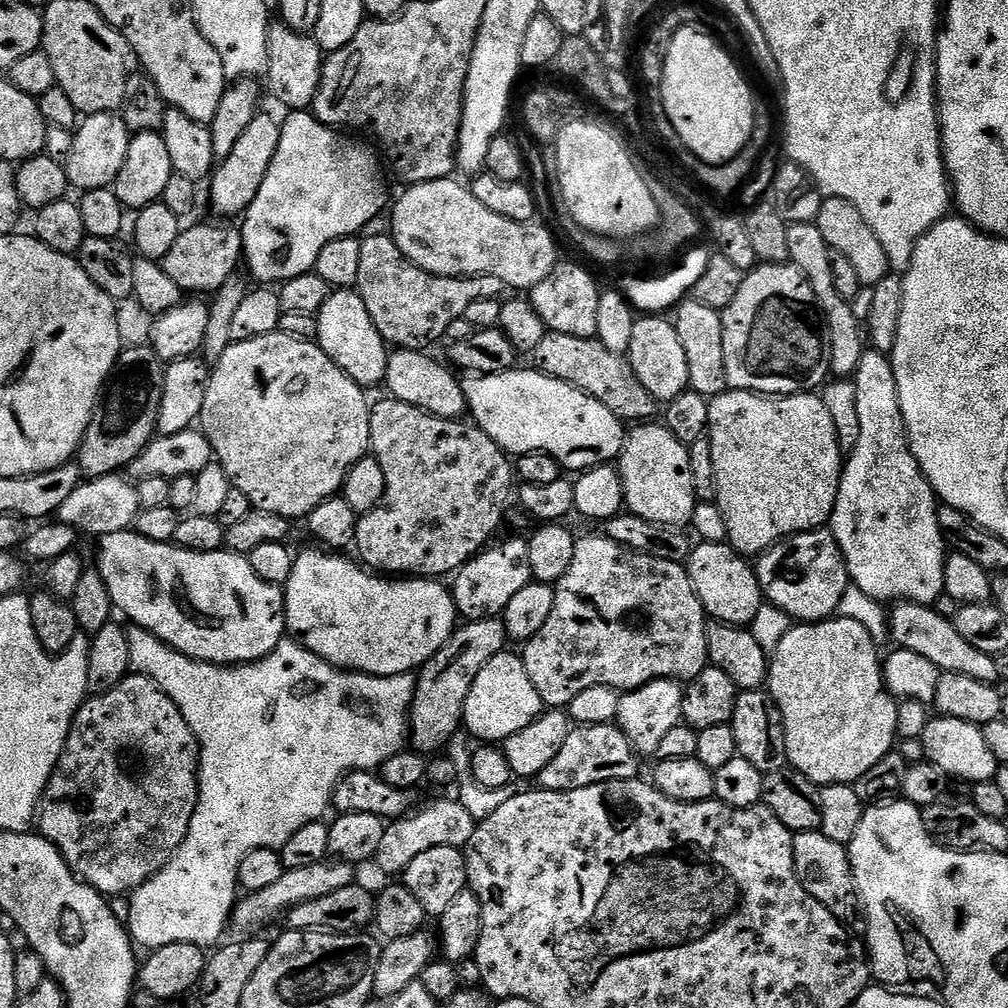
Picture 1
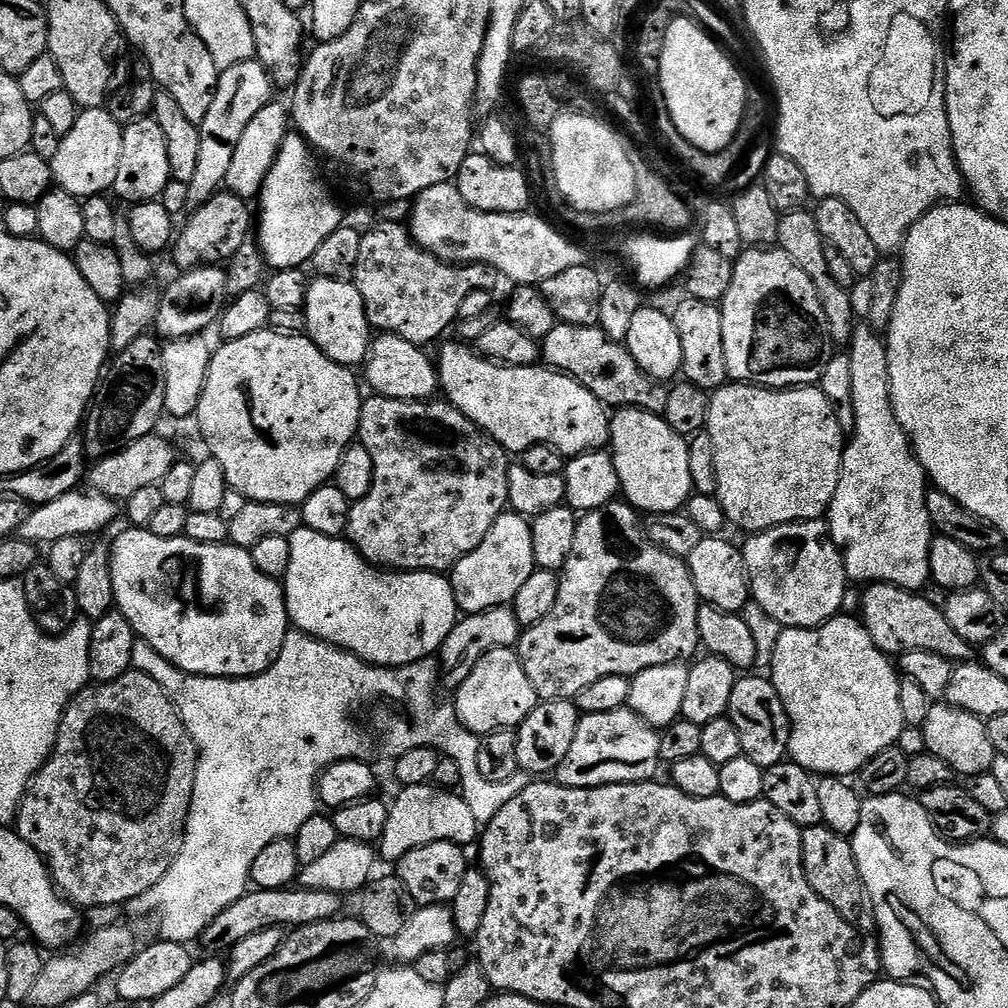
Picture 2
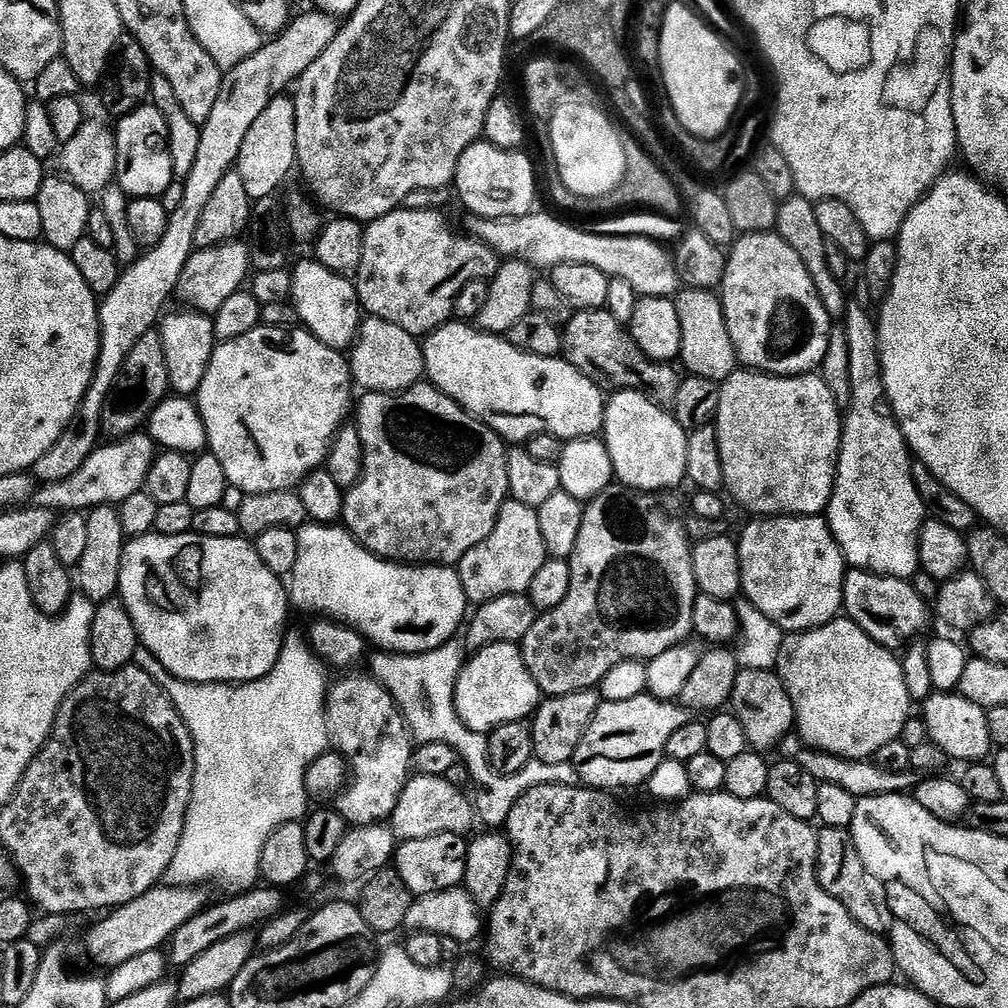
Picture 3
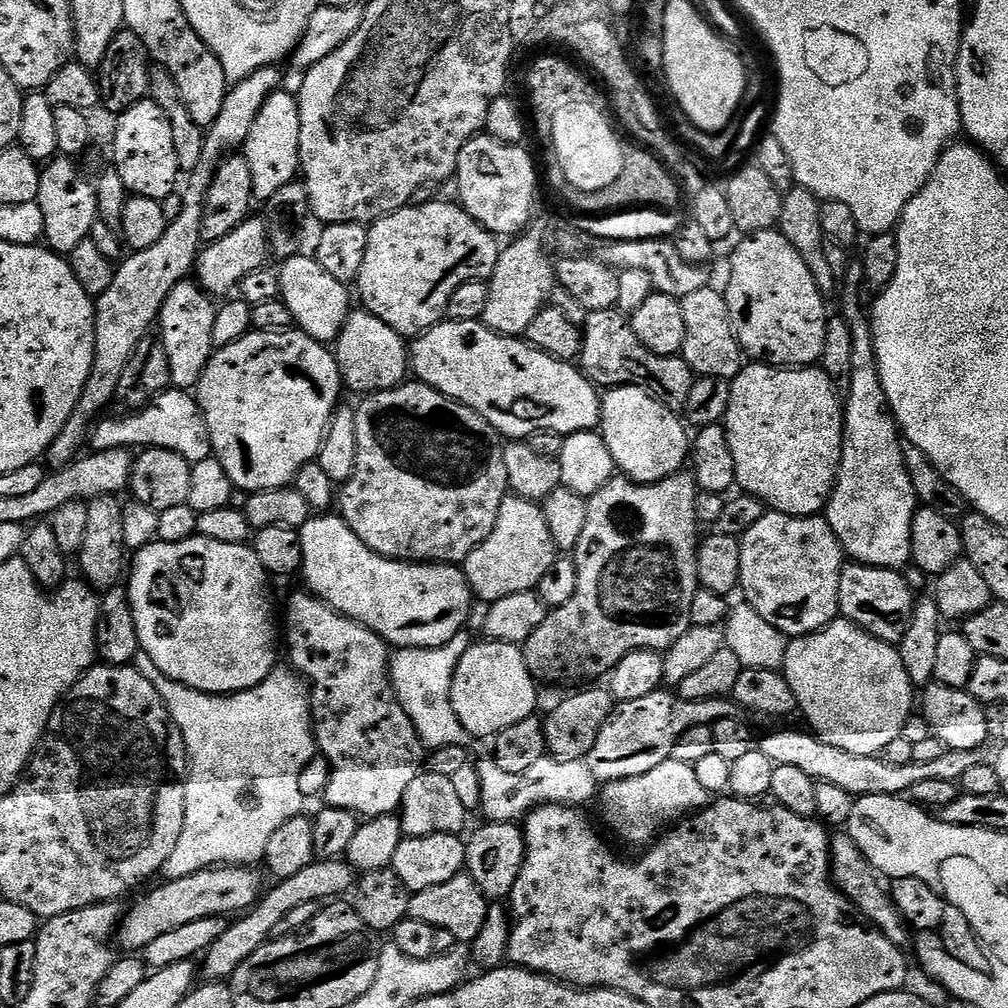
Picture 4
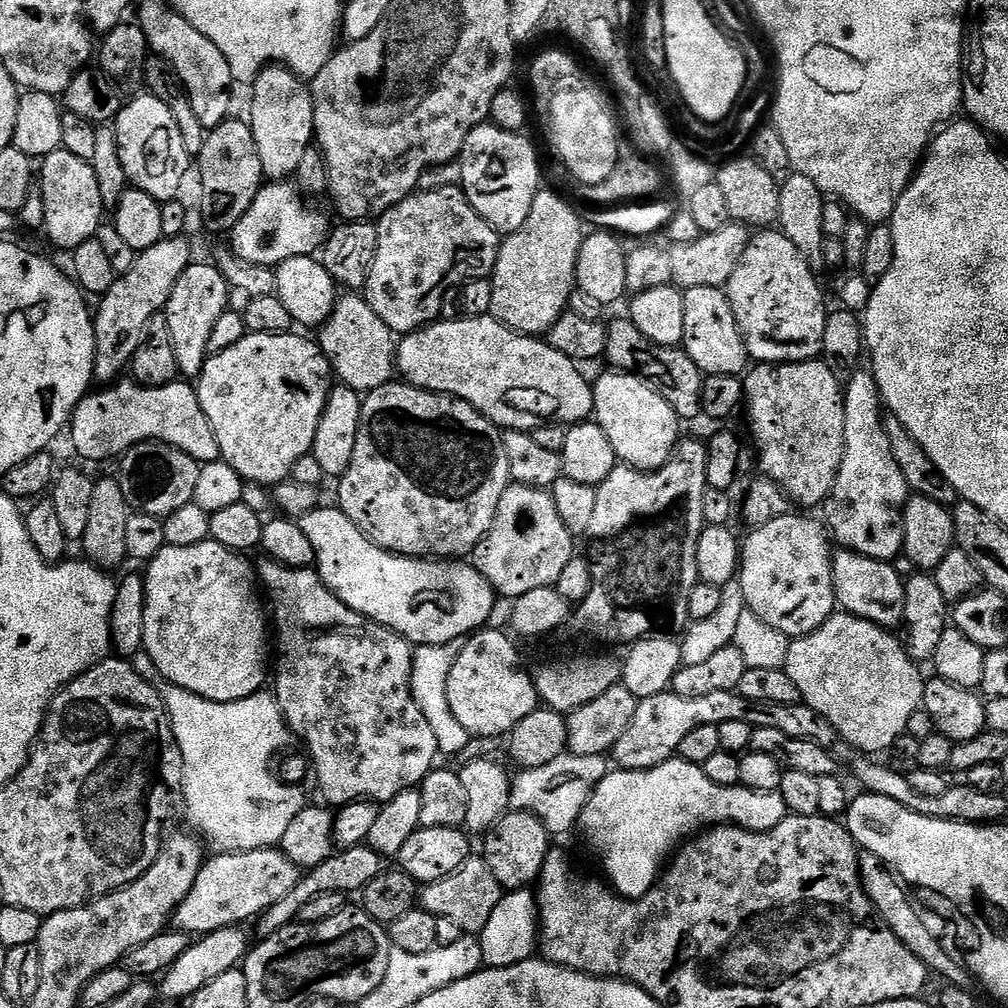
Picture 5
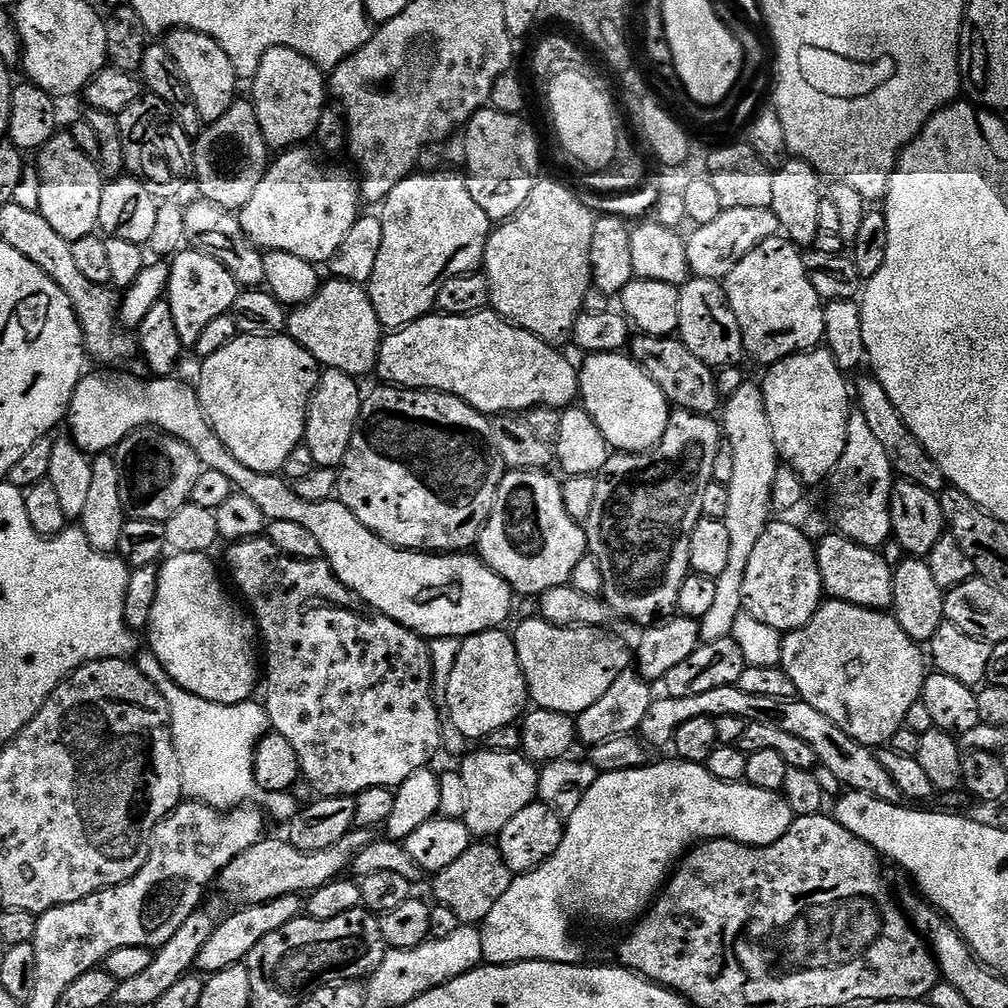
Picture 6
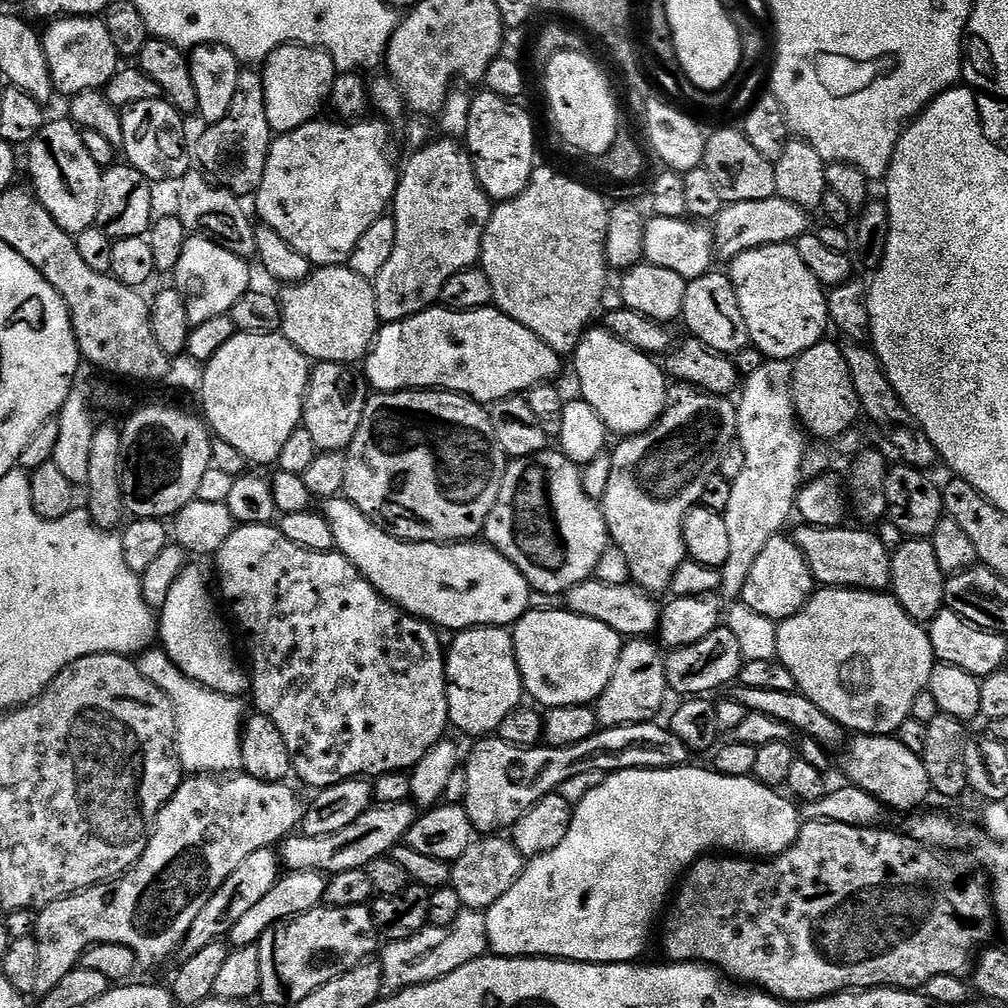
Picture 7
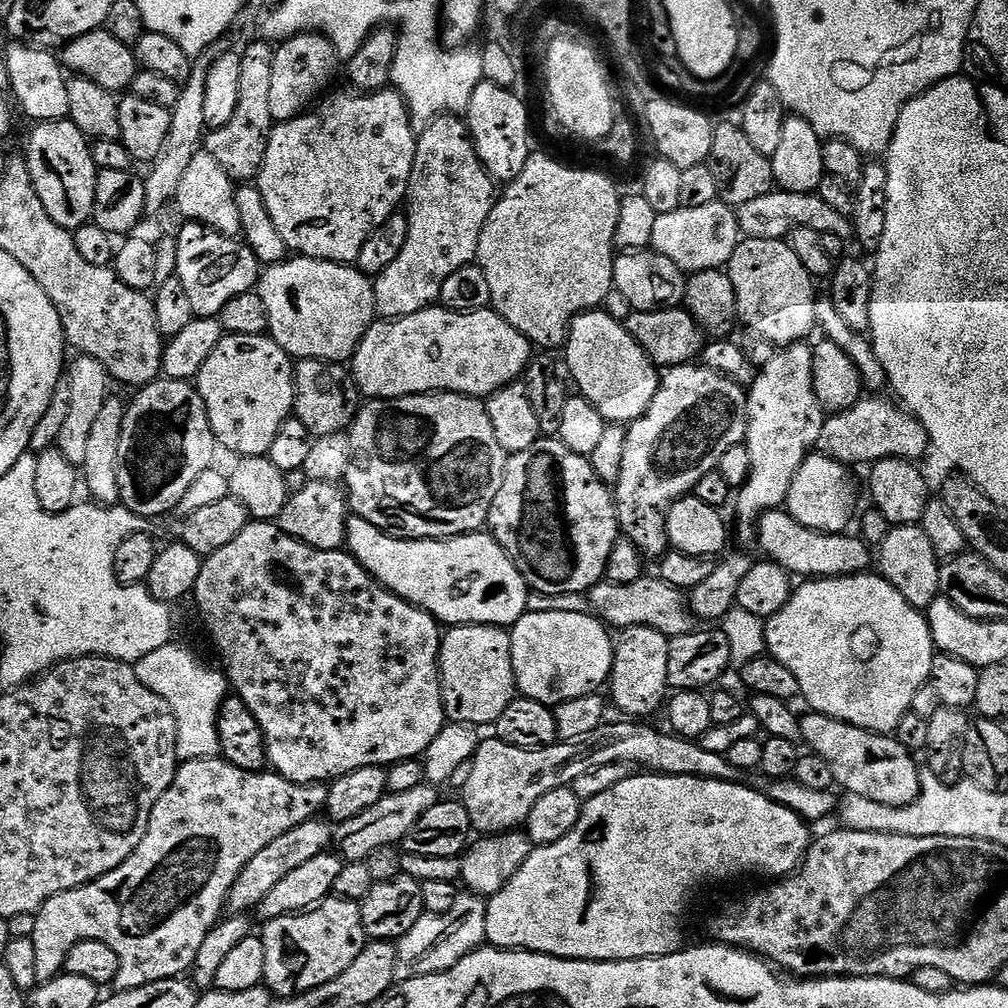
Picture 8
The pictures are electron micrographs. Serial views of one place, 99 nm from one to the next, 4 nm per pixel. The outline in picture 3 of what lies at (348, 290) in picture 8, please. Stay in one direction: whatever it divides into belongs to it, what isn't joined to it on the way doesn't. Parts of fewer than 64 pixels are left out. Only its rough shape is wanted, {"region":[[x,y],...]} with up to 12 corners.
{"region":[[368,318],[350,352],[355,387],[405,392],[426,376],[421,341]]}

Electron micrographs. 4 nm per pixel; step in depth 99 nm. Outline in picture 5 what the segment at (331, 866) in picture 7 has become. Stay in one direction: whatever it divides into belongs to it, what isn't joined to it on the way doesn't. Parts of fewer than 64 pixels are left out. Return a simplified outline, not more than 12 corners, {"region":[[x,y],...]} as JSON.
{"region":[[279,847],[209,855],[171,927],[255,921],[298,886]]}

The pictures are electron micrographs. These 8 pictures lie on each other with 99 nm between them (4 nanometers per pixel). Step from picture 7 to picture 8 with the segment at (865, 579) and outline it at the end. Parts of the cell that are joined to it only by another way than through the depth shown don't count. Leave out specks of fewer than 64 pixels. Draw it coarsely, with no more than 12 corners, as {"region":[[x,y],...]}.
{"region":[[787,510],[758,521],[758,545],[793,577],[859,576],[859,535],[807,528]]}

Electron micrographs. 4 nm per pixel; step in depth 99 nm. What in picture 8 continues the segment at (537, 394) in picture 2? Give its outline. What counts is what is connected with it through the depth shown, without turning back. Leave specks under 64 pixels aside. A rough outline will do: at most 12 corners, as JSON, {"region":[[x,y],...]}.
{"region":[[494,310],[373,323],[350,371],[374,400],[487,398],[533,345]]}

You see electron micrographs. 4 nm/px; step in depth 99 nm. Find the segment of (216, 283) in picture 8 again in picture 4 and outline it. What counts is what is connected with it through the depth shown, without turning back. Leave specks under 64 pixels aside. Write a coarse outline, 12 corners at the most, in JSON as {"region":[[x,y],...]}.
{"region":[[181,280],[162,302],[158,339],[171,387],[192,390],[214,351],[217,305]]}

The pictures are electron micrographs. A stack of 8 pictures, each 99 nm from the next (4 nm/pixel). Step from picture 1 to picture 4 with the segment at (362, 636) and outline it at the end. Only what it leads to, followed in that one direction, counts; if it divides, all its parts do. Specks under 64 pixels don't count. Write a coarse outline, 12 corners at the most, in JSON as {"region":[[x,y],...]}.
{"region":[[336,514],[298,531],[307,591],[393,649],[441,648],[474,597]]}

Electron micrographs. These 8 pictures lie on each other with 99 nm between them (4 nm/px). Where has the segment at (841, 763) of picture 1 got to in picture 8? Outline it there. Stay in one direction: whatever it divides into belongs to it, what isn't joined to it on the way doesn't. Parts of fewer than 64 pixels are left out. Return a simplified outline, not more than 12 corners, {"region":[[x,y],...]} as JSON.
{"region":[[879,574],[764,626],[811,711],[895,733],[938,653]]}

